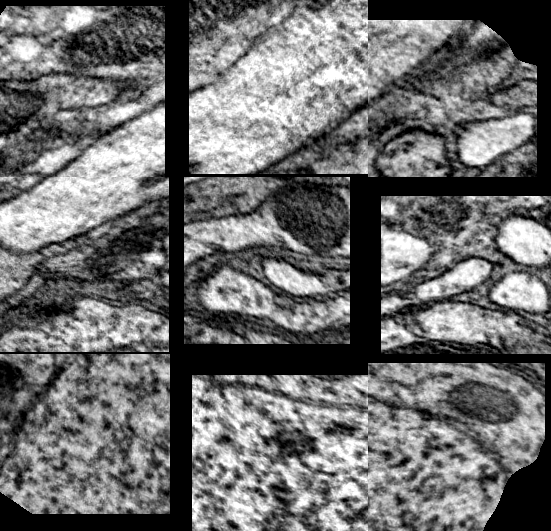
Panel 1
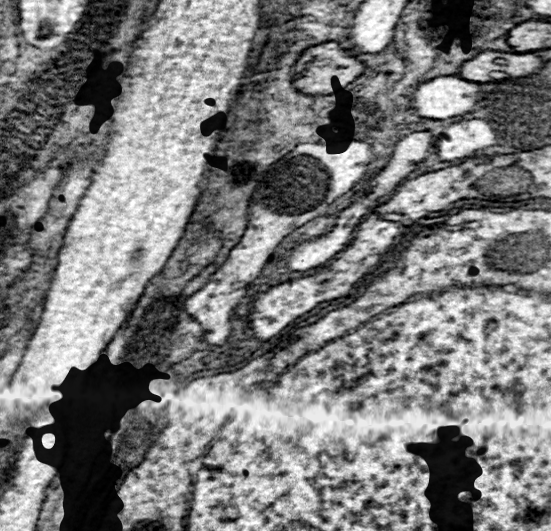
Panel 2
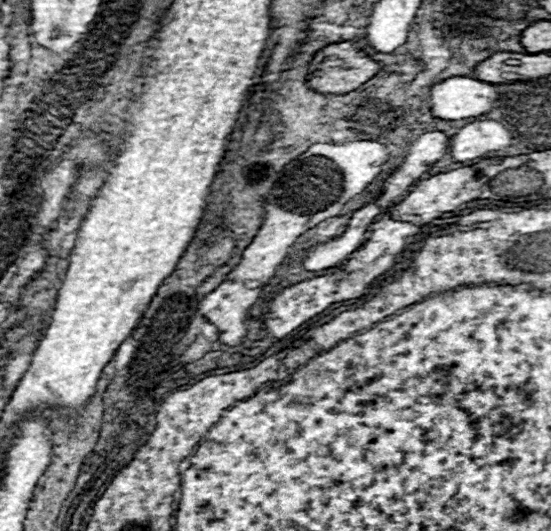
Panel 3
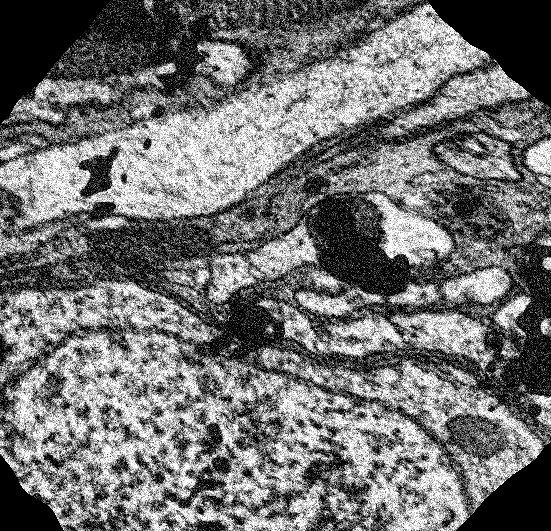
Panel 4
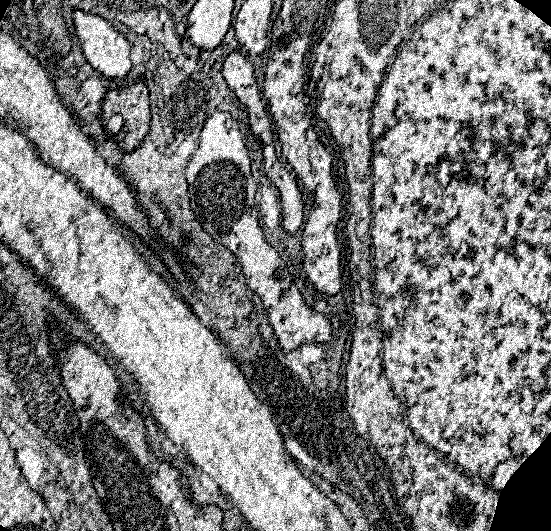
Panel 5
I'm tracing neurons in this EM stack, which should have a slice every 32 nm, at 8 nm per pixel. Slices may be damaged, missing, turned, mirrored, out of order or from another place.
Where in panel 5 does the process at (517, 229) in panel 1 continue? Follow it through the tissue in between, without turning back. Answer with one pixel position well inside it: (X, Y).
(209, 20)

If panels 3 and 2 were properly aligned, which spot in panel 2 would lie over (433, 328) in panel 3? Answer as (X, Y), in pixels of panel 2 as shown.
(421, 328)

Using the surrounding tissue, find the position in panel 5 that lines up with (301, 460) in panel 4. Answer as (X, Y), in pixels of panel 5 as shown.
(451, 191)

